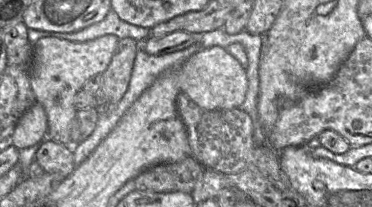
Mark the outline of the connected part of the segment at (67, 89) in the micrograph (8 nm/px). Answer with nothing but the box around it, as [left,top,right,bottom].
[29,34,118,146]

